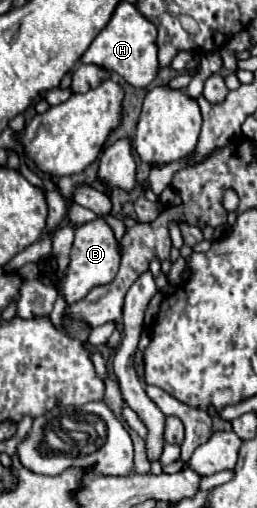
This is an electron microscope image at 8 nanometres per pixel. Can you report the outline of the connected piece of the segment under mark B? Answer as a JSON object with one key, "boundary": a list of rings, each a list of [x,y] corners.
{"boundary":[[[96,218],[88,224],[82,224],[76,228],[74,244],[70,250],[70,262],[66,268],[66,276],[58,276],[56,290],[64,296],[68,304],[78,302],[84,298],[94,286],[102,286],[114,280],[120,266],[120,252],[118,252],[118,240],[114,238],[112,228],[104,222],[104,218]]]}

